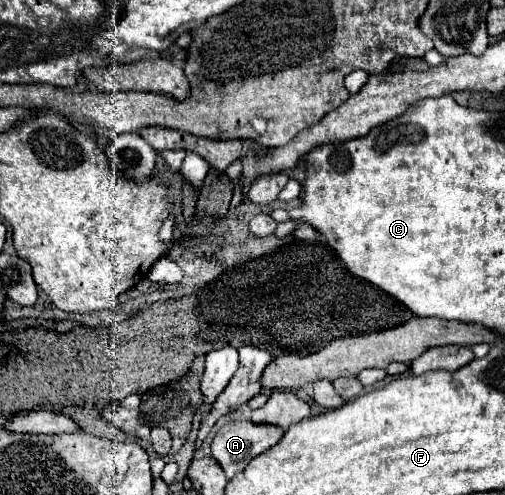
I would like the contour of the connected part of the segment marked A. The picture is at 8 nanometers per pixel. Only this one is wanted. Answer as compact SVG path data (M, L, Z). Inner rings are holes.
M232 421L212 439L212 457L222 465L228 479L240 473L256 455L282 439L284 431L274 425L252 421Z

